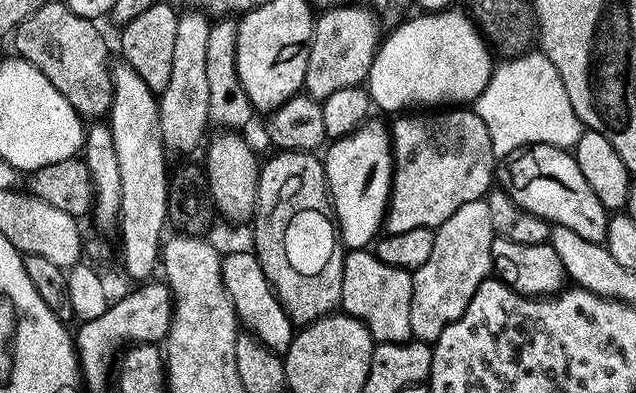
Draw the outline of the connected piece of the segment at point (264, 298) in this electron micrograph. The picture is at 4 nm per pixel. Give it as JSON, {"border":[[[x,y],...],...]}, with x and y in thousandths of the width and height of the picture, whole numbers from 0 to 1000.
{"border":[[[369,639],[349,656],[349,715],[354,720],[355,743],[366,766],[371,802],[390,832],[396,850],[406,852],[420,883],[440,898],[451,893],[464,845],[464,827],[448,796],[440,766],[432,753],[404,664],[399,641]]]}

